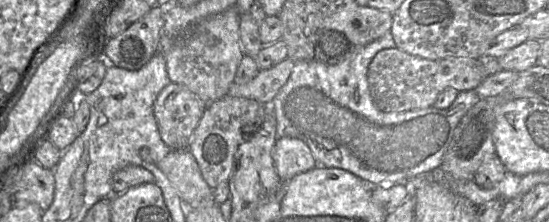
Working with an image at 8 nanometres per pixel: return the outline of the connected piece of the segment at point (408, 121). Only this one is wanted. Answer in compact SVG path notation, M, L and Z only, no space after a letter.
M388 31L381 38L352 53L341 63L328 65L317 61L296 62L289 79L270 104L276 117L277 138L293 137L305 142L316 160L317 168L344 169L363 182L380 187L404 183L439 168L455 128L481 98L475 90L469 90L459 92L453 104L446 109L431 106L425 109L394 113L380 111L374 104L370 93L368 69L378 52L395 47L392 33Z

